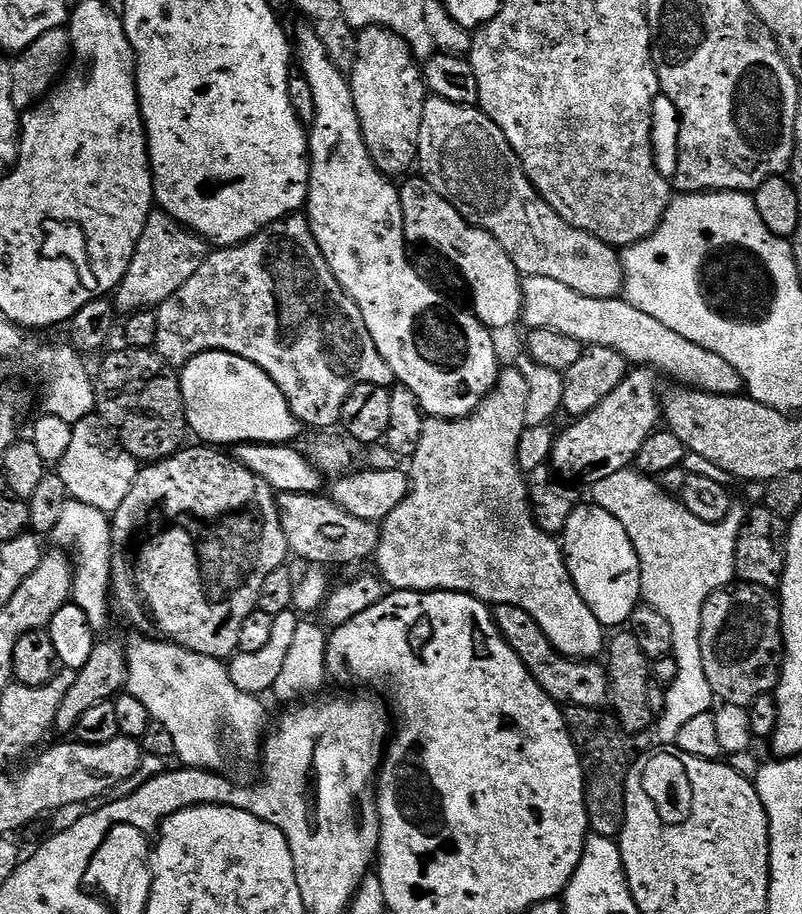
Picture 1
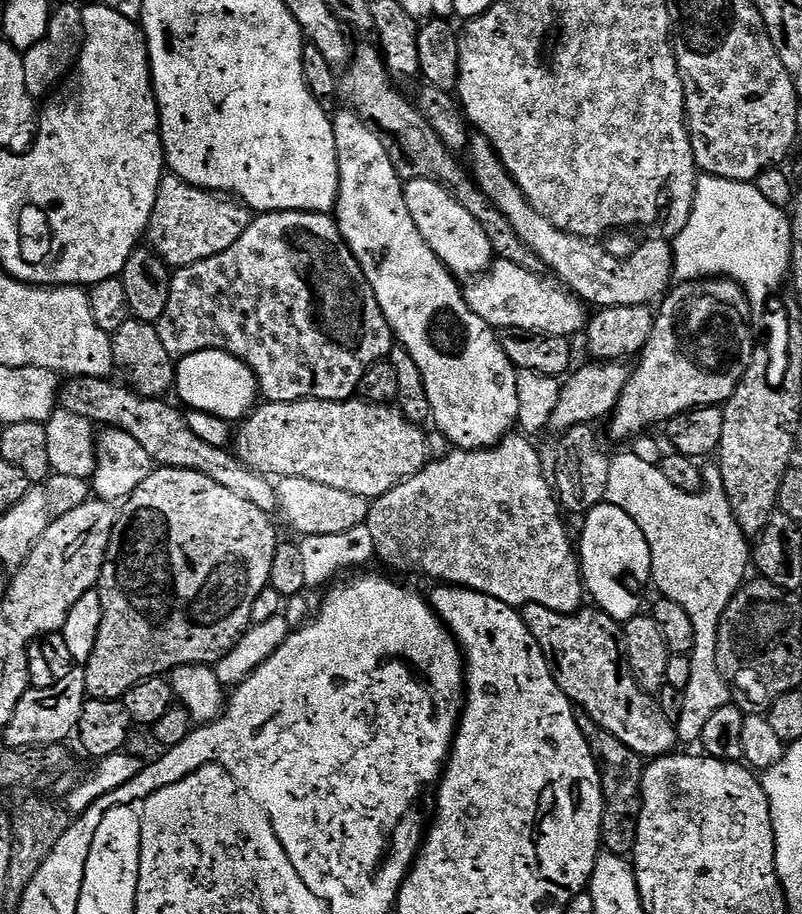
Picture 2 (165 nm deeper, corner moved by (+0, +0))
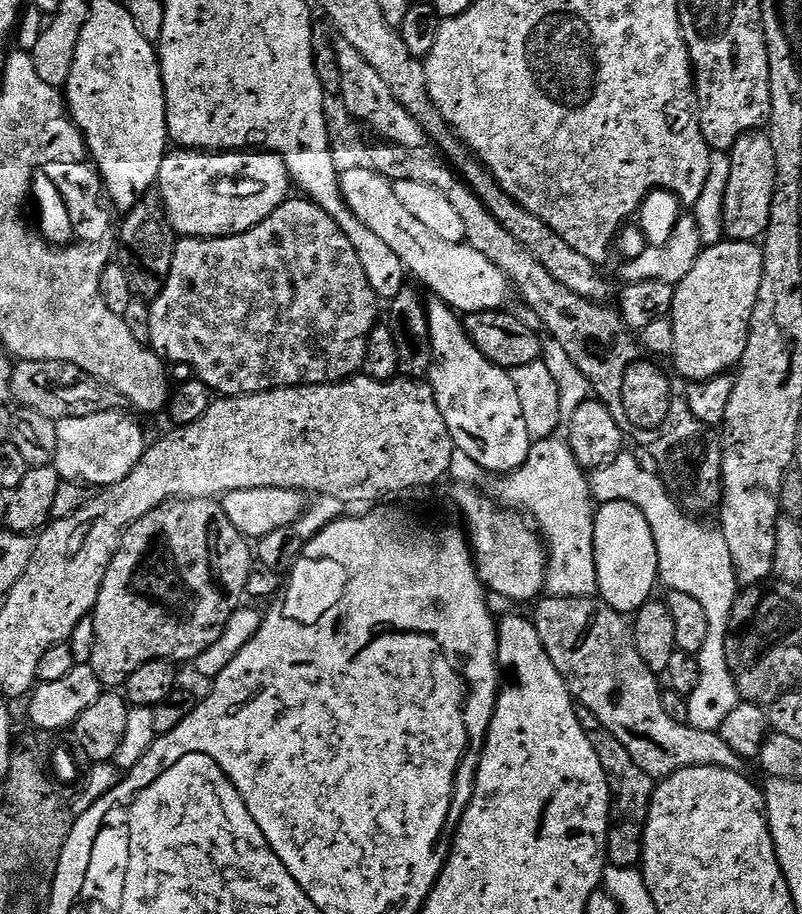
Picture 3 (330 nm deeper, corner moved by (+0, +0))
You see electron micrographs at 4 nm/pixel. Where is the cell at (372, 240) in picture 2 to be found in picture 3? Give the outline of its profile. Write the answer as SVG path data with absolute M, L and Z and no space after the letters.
M432 298L427 301L427 306L434 357L430 383L434 398L438 402L438 410L442 410L442 418L446 418L446 426L453 442L459 451L470 454L470 458L474 458L474 462L478 462L478 466L482 466L490 474L515 472L528 461L534 441L530 430L526 428L522 402L518 402L518 390L514 390L509 369L500 368L485 358L482 350L478 350L478 346L474 346L474 342L469 338L463 319L450 305Z

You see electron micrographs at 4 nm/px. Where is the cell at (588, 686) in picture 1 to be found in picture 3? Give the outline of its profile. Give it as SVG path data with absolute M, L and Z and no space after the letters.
M545 595L535 605L534 623L538 630L538 638L542 638L542 646L546 654L550 654L550 662L562 674L572 691L572 698L579 707L590 710L630 750L630 758L646 770L653 778L674 775L683 768L728 768L732 772L740 772L744 757L734 751L720 736L719 732L707 732L675 720L664 705L664 696L660 693L657 673L652 672L639 653L636 645L636 634L629 617L625 613L611 608L602 598L596 596L553 596Z

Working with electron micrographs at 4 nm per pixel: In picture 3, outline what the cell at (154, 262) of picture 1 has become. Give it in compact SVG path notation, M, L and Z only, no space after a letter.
M173 147L164 155L162 170L158 170L158 195L164 203L173 230L177 237L213 240L223 236L237 236L258 226L274 210L289 199L293 191L292 175L284 165L284 158L275 152L263 150L237 150L234 152L202 152L195 148Z

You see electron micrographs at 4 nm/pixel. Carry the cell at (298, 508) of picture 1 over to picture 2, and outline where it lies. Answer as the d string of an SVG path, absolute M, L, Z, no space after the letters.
M74 376L65 379L58 397L59 407L91 420L93 425L107 426L109 429L125 431L126 434L130 434L130 437L134 438L149 454L153 465L161 468L194 470L198 474L206 474L206 478L218 482L218 486L226 486L226 490L232 491L236 497L243 498L245 502L250 502L253 506L258 506L258 510L269 514L277 511L276 489L269 477L262 476L254 469L246 467L228 448L210 446L207 442L199 440L190 430L190 426L186 426L184 412L179 407L176 407L177 409L171 408L170 405L164 404L168 402L160 398L141 398L123 383L120 385L111 384L112 382L111 379L102 376Z

